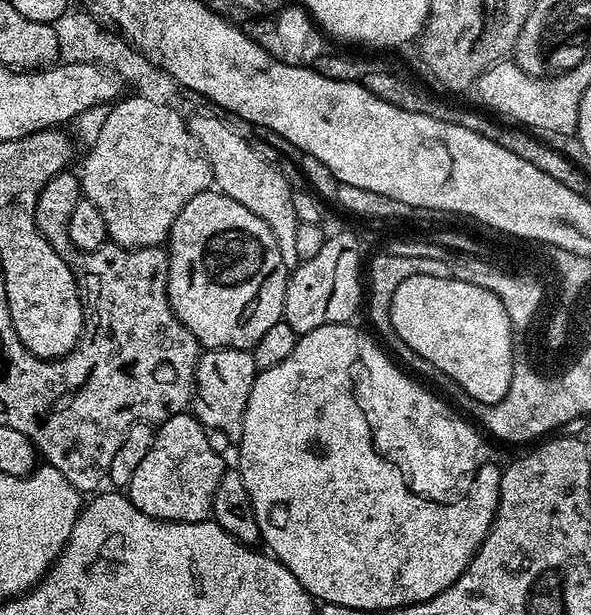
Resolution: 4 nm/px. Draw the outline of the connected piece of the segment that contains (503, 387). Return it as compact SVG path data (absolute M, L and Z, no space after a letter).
M415 275L406 277L390 305L390 321L398 337L408 346L413 356L425 359L432 367L437 367L444 375L449 375L459 390L465 391L480 403L497 403L506 397L512 380L512 329L511 319L503 308L502 301L490 289L472 285L467 281Z

